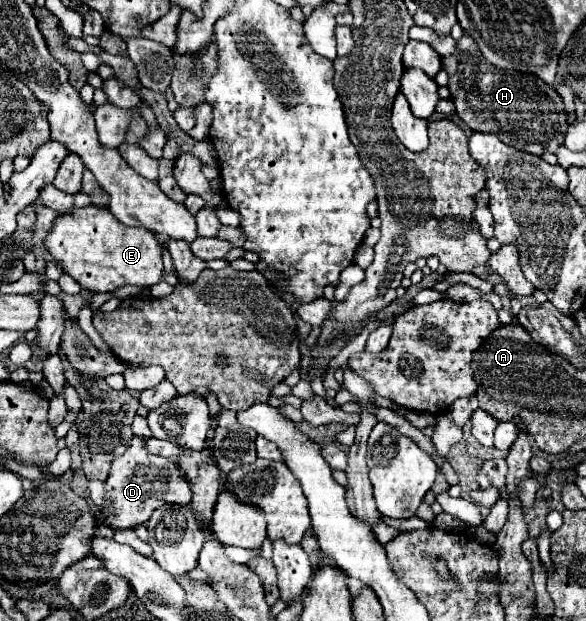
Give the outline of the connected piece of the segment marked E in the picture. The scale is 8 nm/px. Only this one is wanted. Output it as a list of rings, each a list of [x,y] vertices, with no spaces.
[[[88,205],[58,215],[44,239],[44,247],[64,273],[92,293],[108,293],[124,285],[150,287],[162,281],[162,247],[154,233],[142,227],[120,225],[106,207]]]

